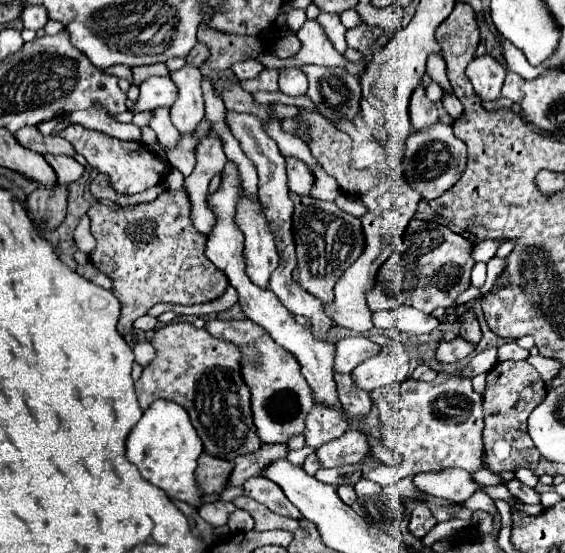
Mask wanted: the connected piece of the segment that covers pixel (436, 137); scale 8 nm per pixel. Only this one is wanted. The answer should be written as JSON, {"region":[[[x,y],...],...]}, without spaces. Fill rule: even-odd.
{"region":[[[435,122],[425,128],[425,132],[413,132],[407,138],[405,148],[405,180],[407,184],[421,194],[423,200],[435,200],[445,194],[461,176],[467,162],[465,144],[455,138],[453,128],[443,122]]]}

